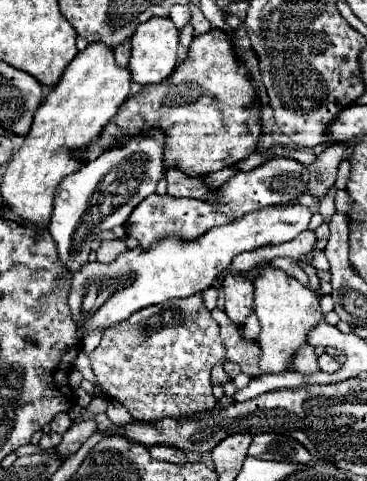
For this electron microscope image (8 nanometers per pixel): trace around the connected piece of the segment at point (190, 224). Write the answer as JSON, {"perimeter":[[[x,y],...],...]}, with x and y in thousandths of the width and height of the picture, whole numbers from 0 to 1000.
{"perimeter":[[[777,324],[738,328],[717,345],[684,353],[684,358],[651,358],[629,374],[619,374],[591,395],[591,420],[553,420],[553,416],[520,416],[520,412],[466,412],[466,407],[401,407],[368,437],[362,449],[341,462],[346,491],[368,495],[379,511],[406,511],[439,499],[439,491],[493,491],[499,499],[537,499],[569,474],[624,466],[640,453],[657,453],[689,437],[711,437],[722,428],[744,424],[787,424],[809,416],[820,403],[837,399],[842,387],[842,353]]]}

